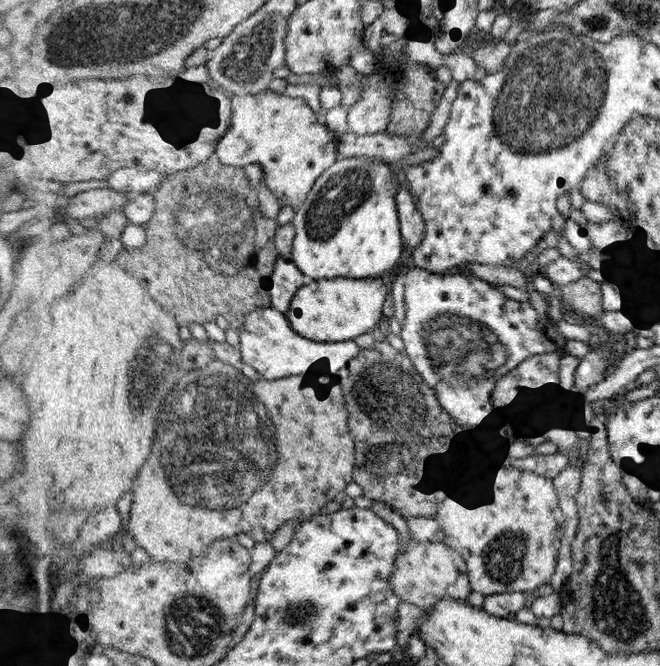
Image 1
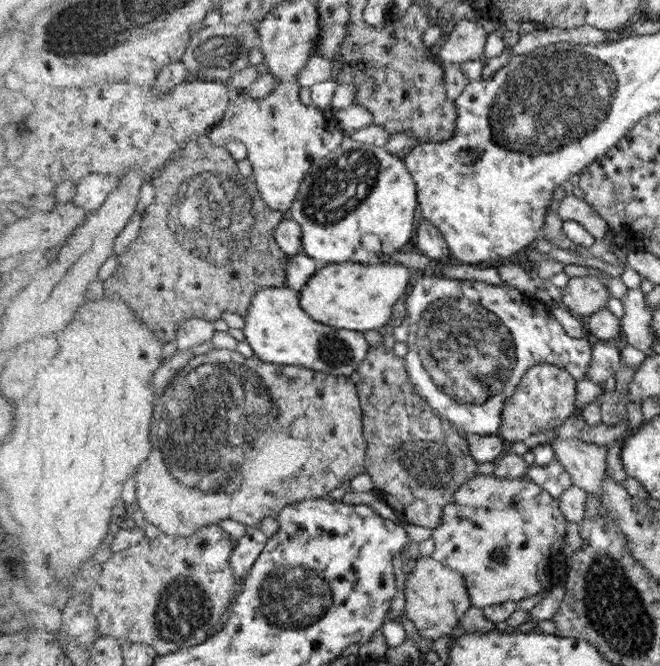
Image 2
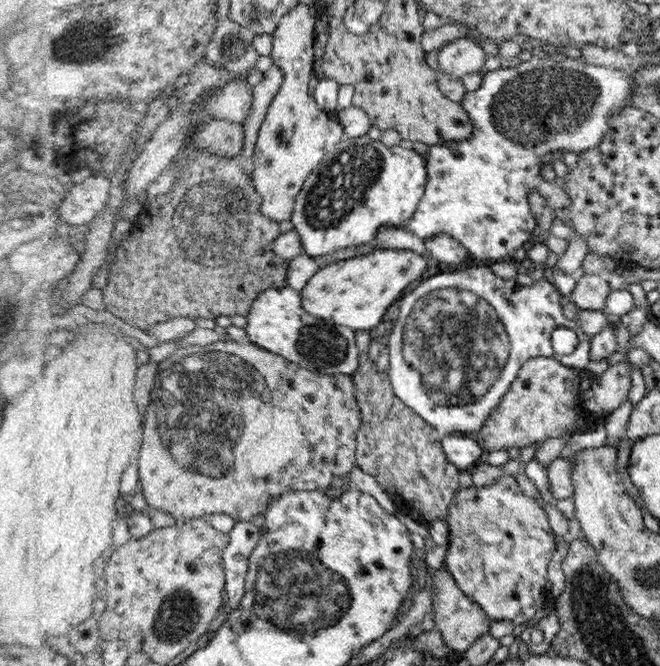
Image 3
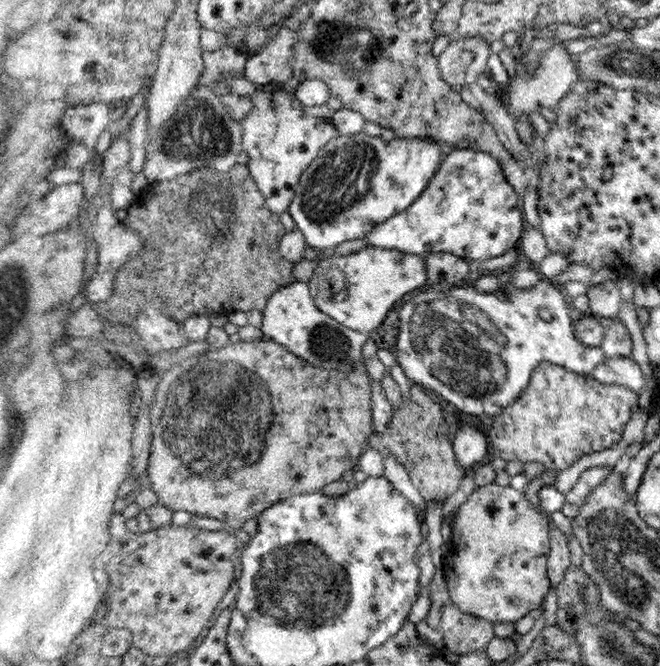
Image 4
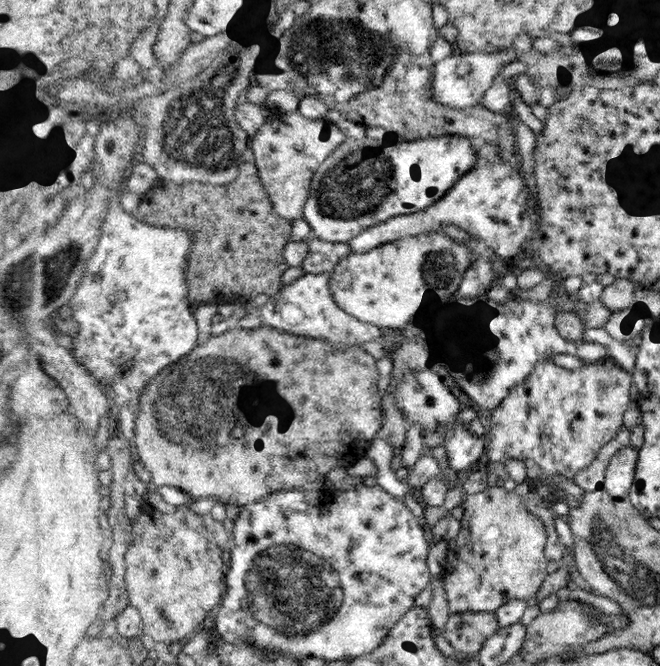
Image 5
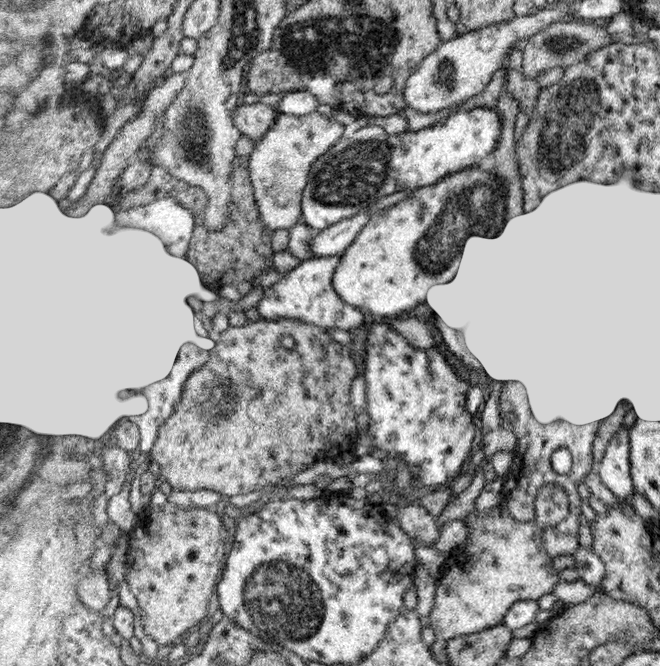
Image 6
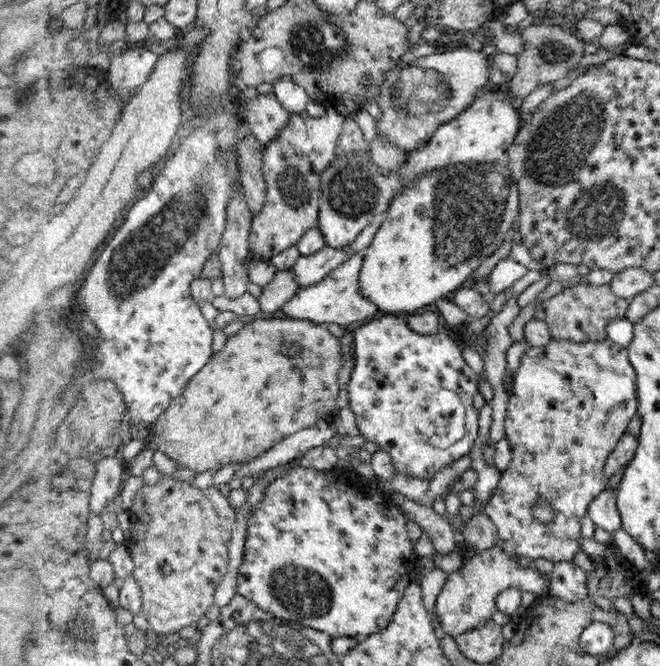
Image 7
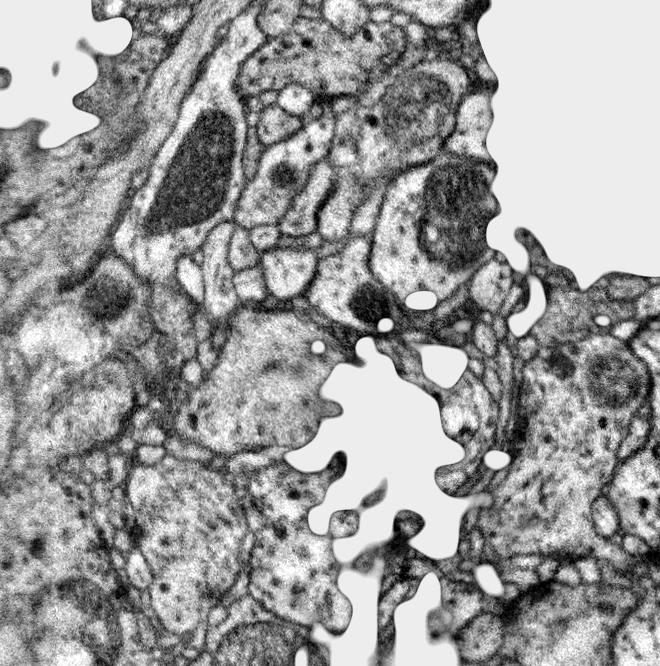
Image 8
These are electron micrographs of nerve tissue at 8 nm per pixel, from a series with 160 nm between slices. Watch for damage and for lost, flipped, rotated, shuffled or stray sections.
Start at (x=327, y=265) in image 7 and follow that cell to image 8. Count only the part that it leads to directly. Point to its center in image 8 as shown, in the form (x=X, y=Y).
(x=287, y=272)

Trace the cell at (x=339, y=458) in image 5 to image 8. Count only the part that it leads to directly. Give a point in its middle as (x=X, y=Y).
(x=277, y=384)

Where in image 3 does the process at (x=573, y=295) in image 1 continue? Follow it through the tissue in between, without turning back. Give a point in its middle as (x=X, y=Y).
(x=591, y=293)

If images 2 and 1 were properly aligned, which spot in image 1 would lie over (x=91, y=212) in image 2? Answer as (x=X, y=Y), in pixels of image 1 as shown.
(x=96, y=198)

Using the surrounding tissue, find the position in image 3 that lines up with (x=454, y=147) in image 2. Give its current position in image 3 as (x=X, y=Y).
(x=451, y=146)

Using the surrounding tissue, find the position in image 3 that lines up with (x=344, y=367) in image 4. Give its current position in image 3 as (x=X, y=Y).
(x=334, y=367)

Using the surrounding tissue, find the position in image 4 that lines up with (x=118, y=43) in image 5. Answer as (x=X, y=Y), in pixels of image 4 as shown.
(x=127, y=46)

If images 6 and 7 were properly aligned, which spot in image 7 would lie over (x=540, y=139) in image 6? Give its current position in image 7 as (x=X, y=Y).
(x=541, y=146)

